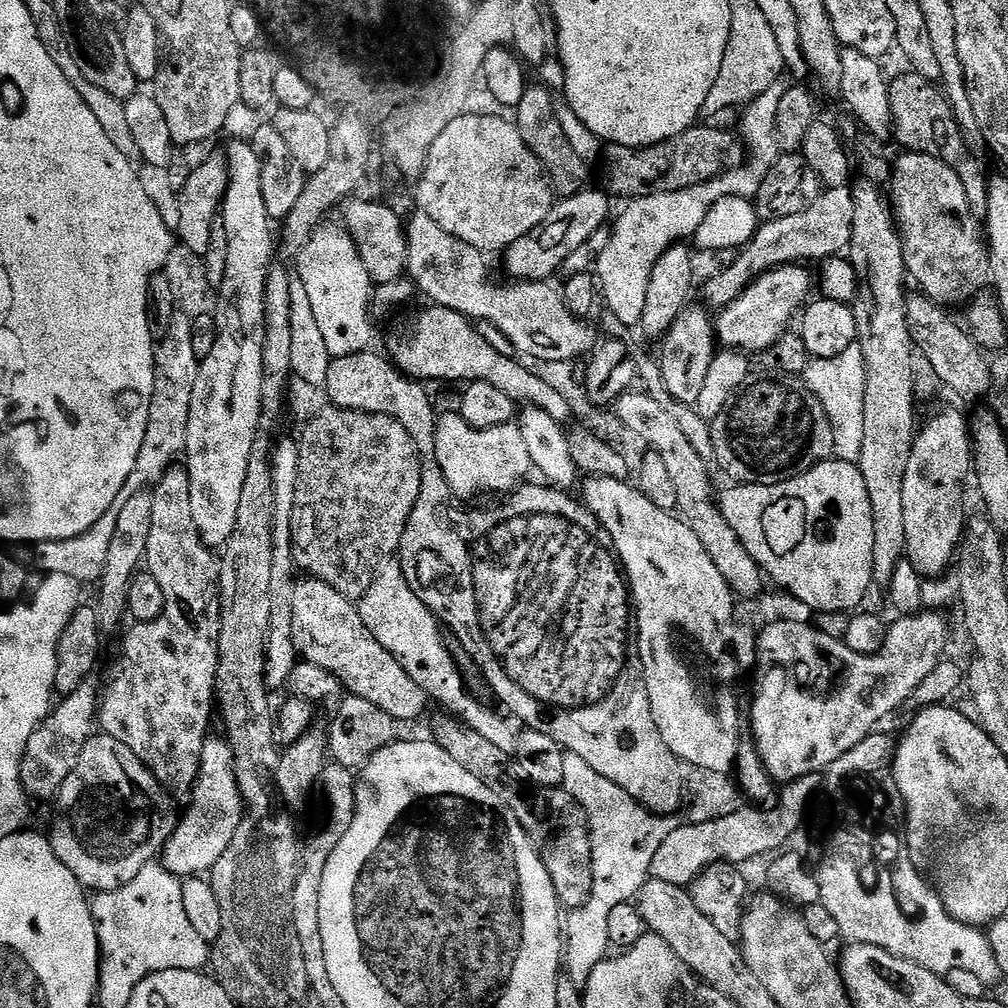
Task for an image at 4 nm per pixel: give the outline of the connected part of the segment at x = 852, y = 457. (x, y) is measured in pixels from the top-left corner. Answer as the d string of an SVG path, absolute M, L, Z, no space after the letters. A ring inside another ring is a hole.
M859 343L850 346L838 358L809 359L808 368L802 373L807 391L818 398L822 410L826 410L834 434L835 455L841 460L859 461L864 437L864 415L866 414L866 382L868 371L864 352Z

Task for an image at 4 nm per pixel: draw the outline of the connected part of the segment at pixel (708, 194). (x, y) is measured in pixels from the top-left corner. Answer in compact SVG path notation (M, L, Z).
M777 82L743 109L742 122L740 128L738 127L739 135L748 147L743 168L735 168L710 182L702 182L686 190L633 199L632 208L621 214L620 221L611 229L610 246L594 269L595 275L600 275L598 288L602 293L602 300L604 296L618 323L639 325L643 321L646 292L650 290L652 271L656 263L666 254L668 248L684 242L687 236L688 239L695 237L698 226L702 226L702 218L710 214L710 206L714 206L714 202L722 202L722 198L731 196L741 196L744 200L756 197L762 182L782 155L776 131L779 103L782 102L784 89L785 87Z

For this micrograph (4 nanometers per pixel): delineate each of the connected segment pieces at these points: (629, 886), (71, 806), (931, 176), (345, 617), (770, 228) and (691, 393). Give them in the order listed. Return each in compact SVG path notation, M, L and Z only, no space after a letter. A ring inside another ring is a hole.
M572 753L564 755L564 778L561 787L583 808L587 816L592 848L592 893L588 901L580 908L573 908L566 916L566 947L562 956L566 961L566 974L577 986L582 986L590 978L592 971L606 959L610 952L609 917L614 906L635 901L644 885L652 876L654 854L658 854L658 846L674 834L678 826L676 816L655 816L647 812L637 800L630 798L626 790L614 786L602 774L592 769L588 762Z
M93 734L78 758L78 766L70 770L70 778L62 786L55 801L56 821L50 831L54 854L74 874L76 881L93 893L113 892L134 878L145 864L151 864L163 853L164 844L171 838L178 823L178 811L172 801L173 793L157 780L156 775L140 761L130 746L122 746L118 738Z
M905 151L894 160L890 208L904 242L908 276L920 283L919 291L941 306L975 301L990 280L988 246L970 210L970 202L958 174L946 162L930 154Z
M304 578L290 599L290 607L292 641L297 653L314 666L330 670L351 695L366 698L366 702L378 706L378 710L386 710L386 714L398 722L416 720L430 707L427 694L410 674L406 674L406 670L402 670L398 658L394 658L394 654L390 654L370 630L366 630L359 607L338 594L338 590L321 580Z
M851 187L829 188L821 191L820 197L802 214L790 214L790 218L765 220L759 225L754 238L739 249L736 261L721 270L704 284L704 296L713 309L723 310L749 288L762 274L773 268L785 268L787 264L803 265L804 260L827 262L839 257L849 247L854 230L854 198Z
M686 306L680 312L678 318L671 326L671 330L665 333L662 343L662 354L659 353L658 361L665 378L666 388L678 400L684 404L695 405L706 383L706 376L710 373L711 362L718 353L718 337L715 332L715 321L711 311L707 307Z

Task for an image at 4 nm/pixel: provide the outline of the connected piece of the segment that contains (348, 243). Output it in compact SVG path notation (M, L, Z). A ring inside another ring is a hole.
M340 226L328 227L321 227L315 237L301 250L299 256L295 257L294 270L301 276L303 285L310 294L314 319L326 340L326 353L329 357L335 358L367 352L373 347L372 339L376 336L376 328L372 325L374 316L370 309L373 307L374 281L370 278L356 244L347 231Z

